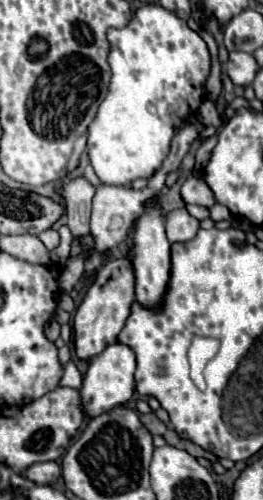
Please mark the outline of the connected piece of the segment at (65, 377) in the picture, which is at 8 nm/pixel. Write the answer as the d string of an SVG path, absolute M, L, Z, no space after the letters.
M68 362L68 366L64 368L64 374L62 374L58 386L68 386L68 388L76 388L78 390L80 384L82 384L82 380L80 370L74 366L74 362Z

